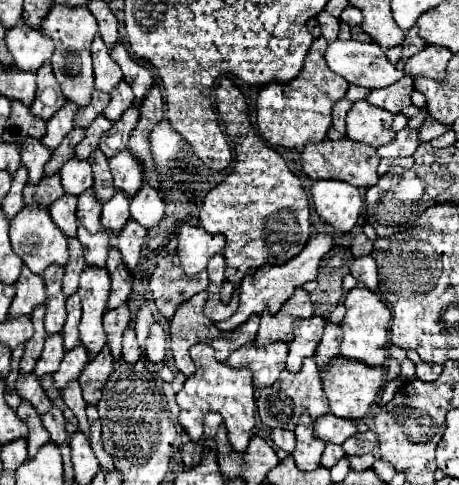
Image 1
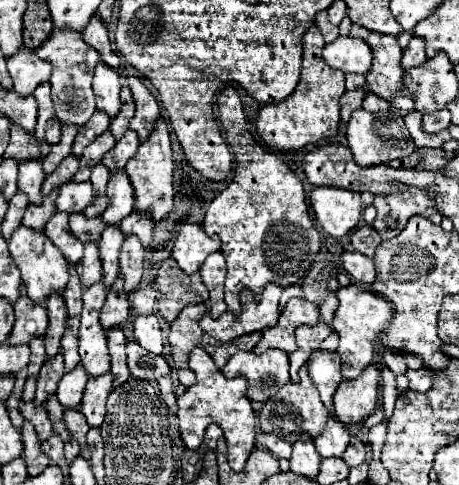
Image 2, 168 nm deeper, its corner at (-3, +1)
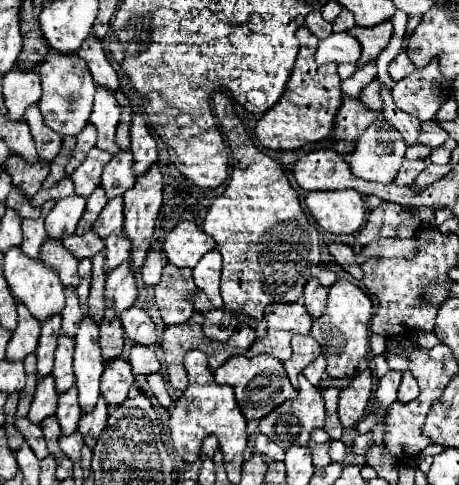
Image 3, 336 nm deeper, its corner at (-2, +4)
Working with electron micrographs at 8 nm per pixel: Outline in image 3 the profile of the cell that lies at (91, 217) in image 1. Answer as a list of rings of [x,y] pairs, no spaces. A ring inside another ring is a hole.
[[[87,231],[83,235],[67,235],[67,239],[63,239],[65,247],[77,257],[77,259],[83,259],[83,257],[93,257],[95,253],[103,251],[103,241],[99,239],[99,235],[95,235],[95,231]]]

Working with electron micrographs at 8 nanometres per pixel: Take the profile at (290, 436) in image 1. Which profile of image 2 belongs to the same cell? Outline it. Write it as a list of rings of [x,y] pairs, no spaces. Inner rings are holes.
[[[264,432],[256,434],[256,444],[262,444],[276,458],[290,458],[290,454],[292,454],[292,446],[272,434],[264,434]]]

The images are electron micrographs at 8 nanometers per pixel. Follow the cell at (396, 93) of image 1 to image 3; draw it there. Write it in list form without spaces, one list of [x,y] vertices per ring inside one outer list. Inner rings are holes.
[[[371,81],[369,87],[361,91],[359,99],[361,99],[361,103],[363,103],[367,109],[371,109],[371,111],[381,111],[381,109],[383,109],[383,101],[381,101],[381,97],[379,97],[379,83],[377,83],[377,81]]]

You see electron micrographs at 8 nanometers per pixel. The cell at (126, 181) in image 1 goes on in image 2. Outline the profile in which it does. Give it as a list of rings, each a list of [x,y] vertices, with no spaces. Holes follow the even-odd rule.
[[[116,172],[108,182],[108,208],[102,212],[102,220],[106,226],[116,226],[122,218],[132,212],[132,184],[124,172]]]

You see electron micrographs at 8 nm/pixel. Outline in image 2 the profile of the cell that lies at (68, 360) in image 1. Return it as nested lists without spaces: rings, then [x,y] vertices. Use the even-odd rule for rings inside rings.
[[[80,366],[72,372],[68,372],[58,386],[58,402],[62,404],[64,410],[78,410],[80,408],[80,400],[84,394],[84,386],[88,382],[88,376],[84,374],[84,370],[80,370]]]

